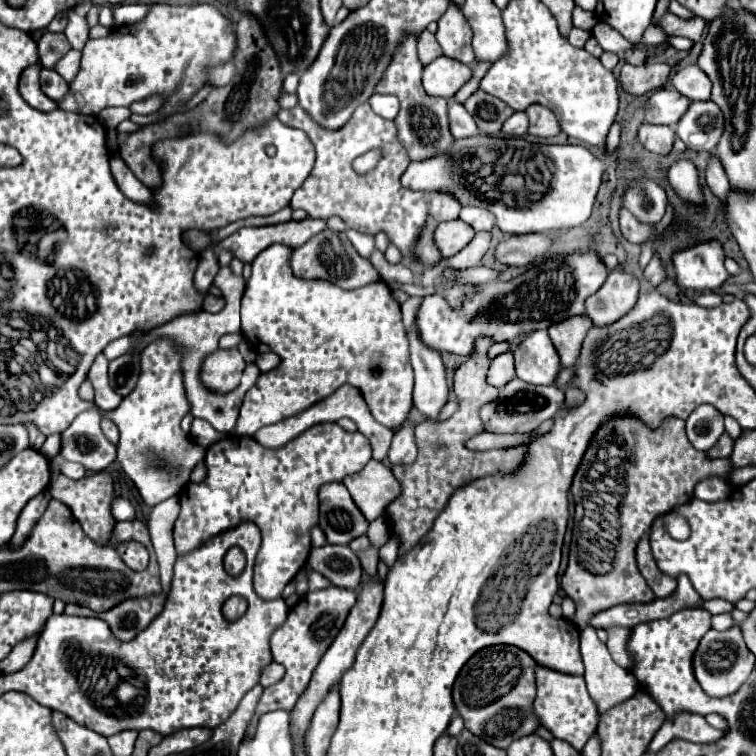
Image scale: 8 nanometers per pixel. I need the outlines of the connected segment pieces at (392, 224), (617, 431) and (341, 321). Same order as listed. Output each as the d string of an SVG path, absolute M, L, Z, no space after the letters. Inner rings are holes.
M369 103L359 105L353 117L335 133L321 129L303 109L281 109L277 117L289 127L305 131L311 143L315 145L315 153L317 153L313 171L291 199L291 209L303 209L307 211L309 217L319 217L319 219L339 215L347 223L347 227L367 235L377 235L379 231L383 231L387 239L401 251L403 265L407 265L413 273L421 275L425 267L417 259L413 245L419 239L429 219L427 201L425 201L425 193L409 191L401 185L401 175L405 173L411 159L405 147L397 141L395 123L373 113ZM373 149L381 151L381 159L377 167L371 169L369 173L359 175L351 163L359 155Z
M635 417L613 419L597 431L573 479L575 499L573 541L569 565L561 577L565 595L575 601L575 625L585 629L589 617L621 603L649 603L655 593L635 563L635 547L657 517L693 499L697 481L729 471L729 459L709 461L693 449L685 435L685 421L665 419L661 429L645 429Z
M271 245L253 261L253 275L247 281L241 301L241 331L255 351L273 351L281 357L281 363L275 369L261 373L253 389L247 391L235 433L251 437L265 425L279 423L309 409L345 383L361 391L377 423L399 429L413 407L413 369L409 369L409 341L401 321L401 307L391 297L391 289L385 281L350 291L327 281L305 281L295 277L289 269L289 255L289 247Z

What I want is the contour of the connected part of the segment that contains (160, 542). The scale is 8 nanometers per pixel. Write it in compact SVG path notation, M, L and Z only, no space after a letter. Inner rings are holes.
M167 499L159 507L153 507L149 515L149 533L157 561L159 561L159 571L161 571L161 585L163 593L169 593L171 587L171 577L173 577L173 563L177 553L173 547L173 525L179 513L179 499Z

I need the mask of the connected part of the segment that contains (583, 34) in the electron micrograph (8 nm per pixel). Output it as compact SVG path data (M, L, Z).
M573 27L571 31L569 31L569 35L567 35L567 41L571 43L571 45L575 45L575 47L583 47L585 45L585 41L589 39L589 31L583 31L583 29L577 29L577 27Z

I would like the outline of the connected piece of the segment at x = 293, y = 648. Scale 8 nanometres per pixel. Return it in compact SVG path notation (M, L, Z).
M333 585L327 587L327 589L321 589L321 591L311 591L311 593L303 595L301 601L289 611L289 617L285 619L285 623L279 625L273 631L273 635L271 635L273 661L281 663L287 671L285 671L285 677L279 683L263 689L263 695L261 695L261 699L257 703L257 709L255 709L255 715L247 725L245 739L255 737L257 721L263 713L269 713L269 711L275 711L275 709L293 711L295 703L305 693L305 689L311 681L311 675L313 675L315 667L319 665L323 653L329 649L329 645L337 637L339 629L343 627L349 609L355 605L355 599L357 599L357 595L353 591L337 589Z

